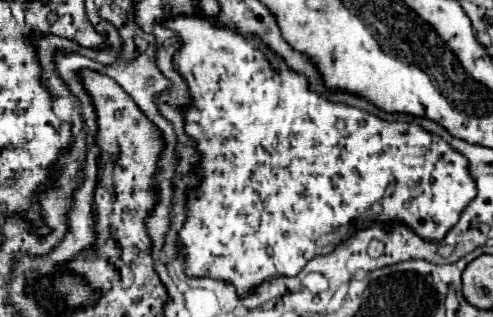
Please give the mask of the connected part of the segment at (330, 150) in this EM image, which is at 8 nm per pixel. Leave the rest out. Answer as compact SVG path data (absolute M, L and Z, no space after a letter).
M177 18L177 20L167 20L165 26L175 30L183 40L181 50L173 60L181 76L185 76L185 80L189 82L193 104L185 112L185 132L197 142L197 150L201 154L201 168L199 168L201 186L189 194L189 202L187 202L189 216L181 230L183 252L187 258L185 262L187 276L211 276L219 280L229 280L235 284L237 292L249 292L249 288L255 288L257 284L277 274L295 276L297 272L303 270L303 266L309 260L313 260L319 254L331 252L331 248L335 246L335 244L327 244L327 246L319 244L321 236L331 234L341 226L355 226L357 220L363 214L367 214L373 204L399 204L399 206L393 206L393 214L397 214L401 222L413 226L413 230L419 236L425 236L425 240L441 240L441 236L445 236L445 232L449 232L457 224L465 204L469 204L469 200L477 196L473 178L469 176L469 172L465 172L465 158L453 148L449 148L449 144L443 138L425 132L421 126L407 124L407 122L385 122L385 120L379 120L377 116L365 114L363 110L357 110L345 104L333 104L309 92L307 80L303 76L297 76L287 66L279 72L271 68L269 50L259 40L245 40L243 36L235 34L225 26L215 26L207 18Z

